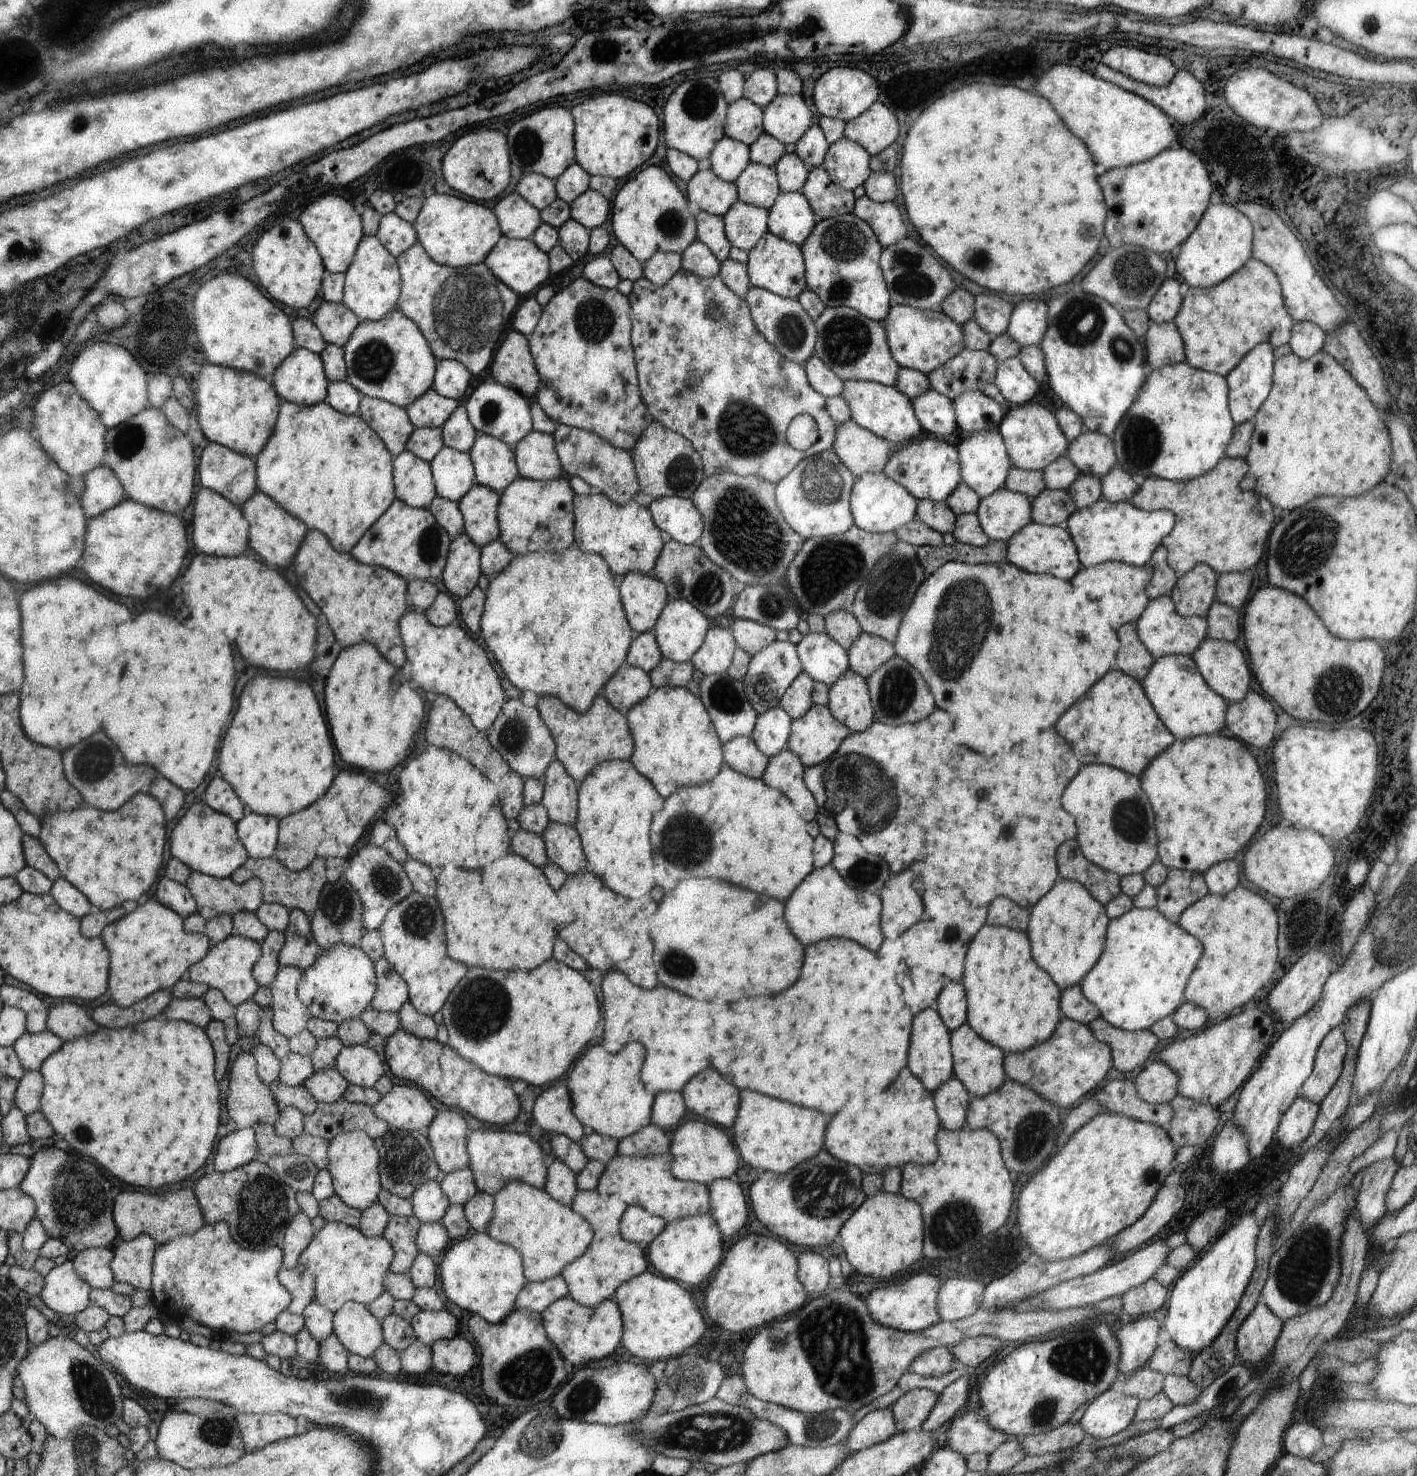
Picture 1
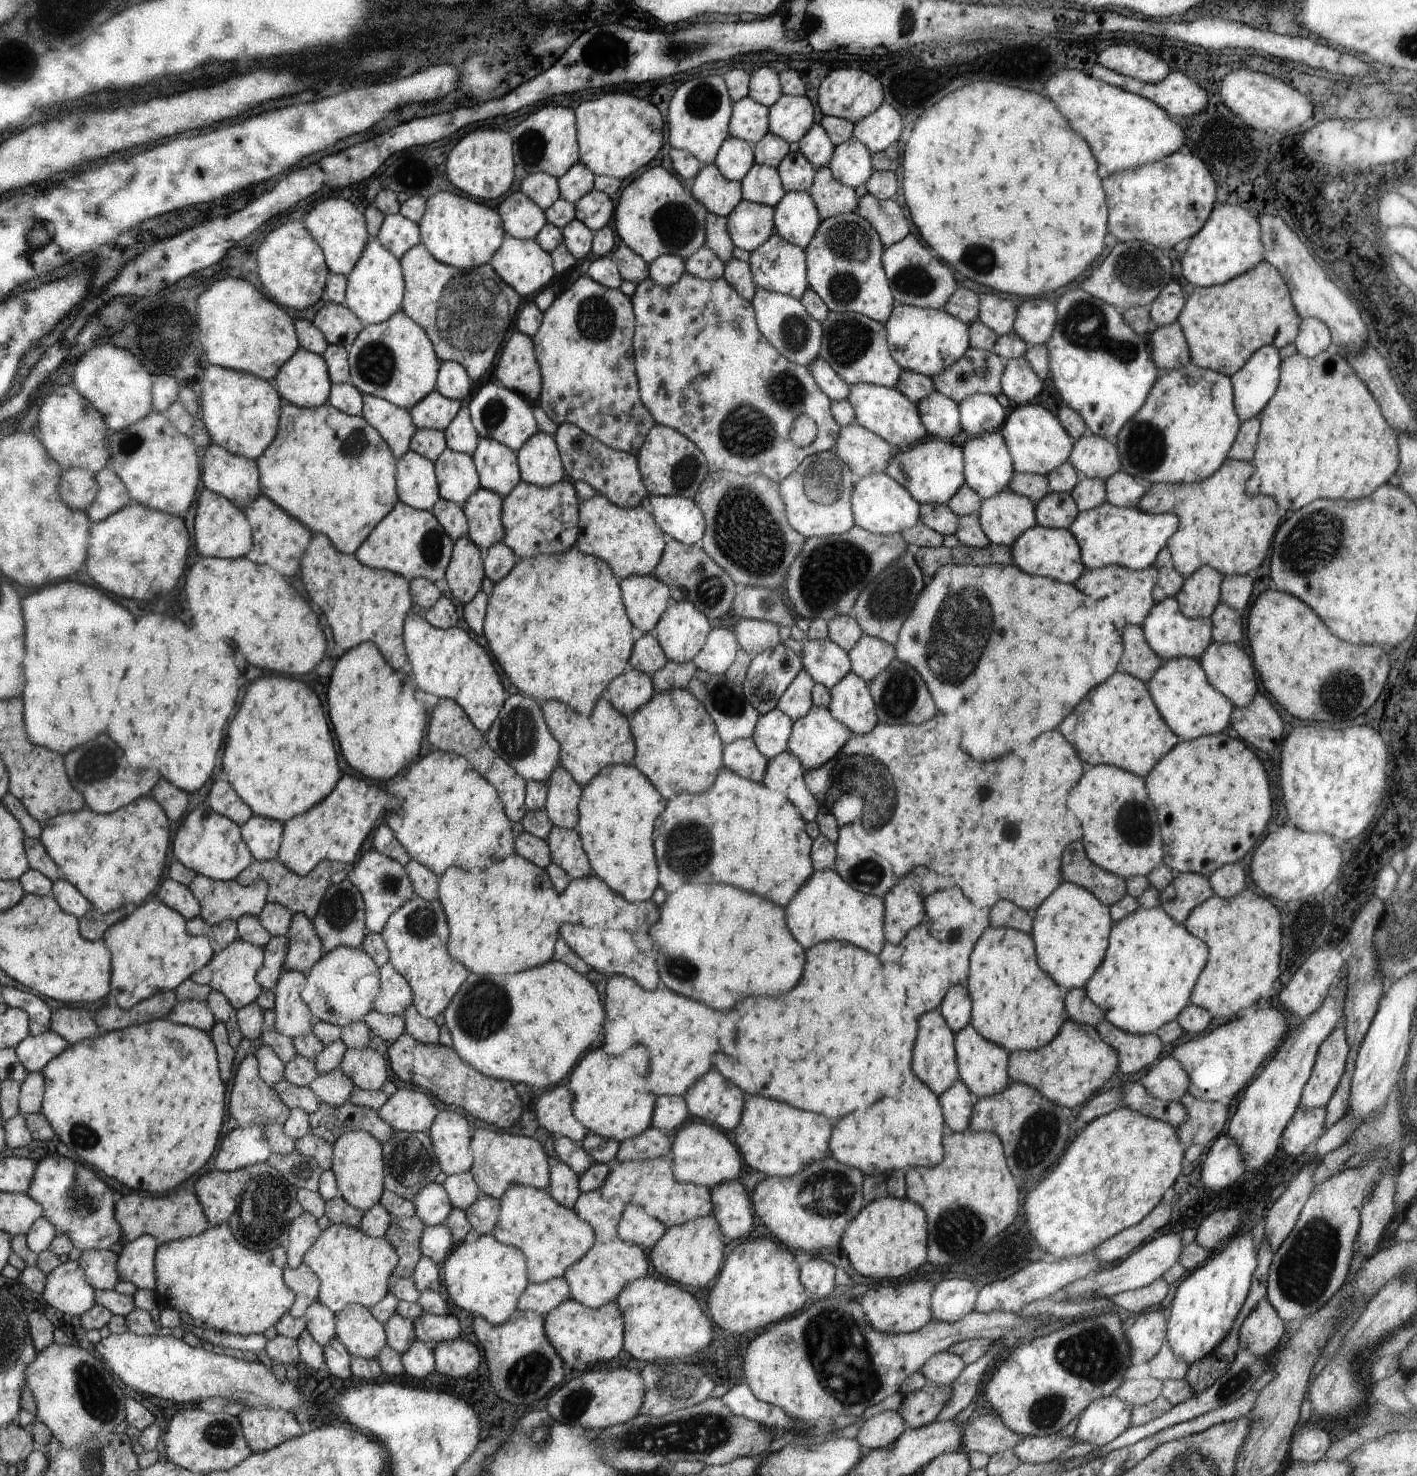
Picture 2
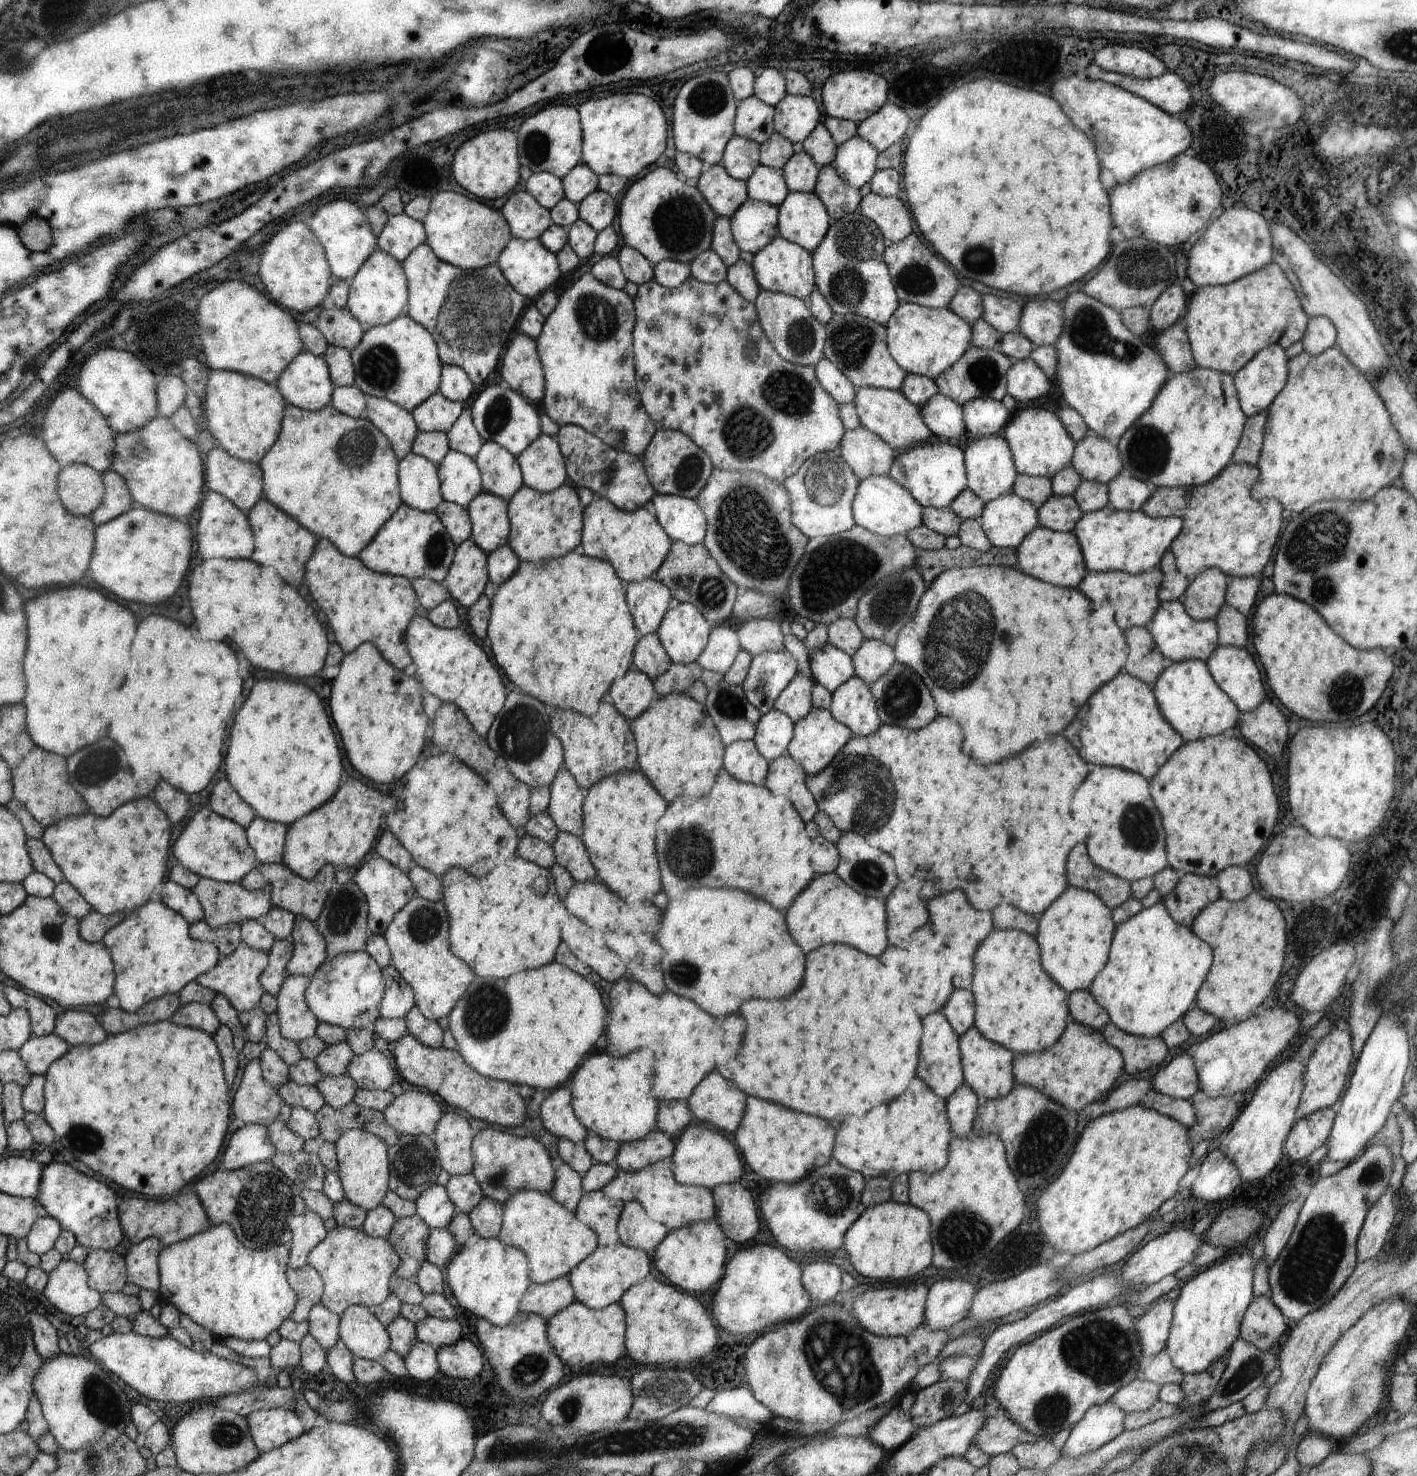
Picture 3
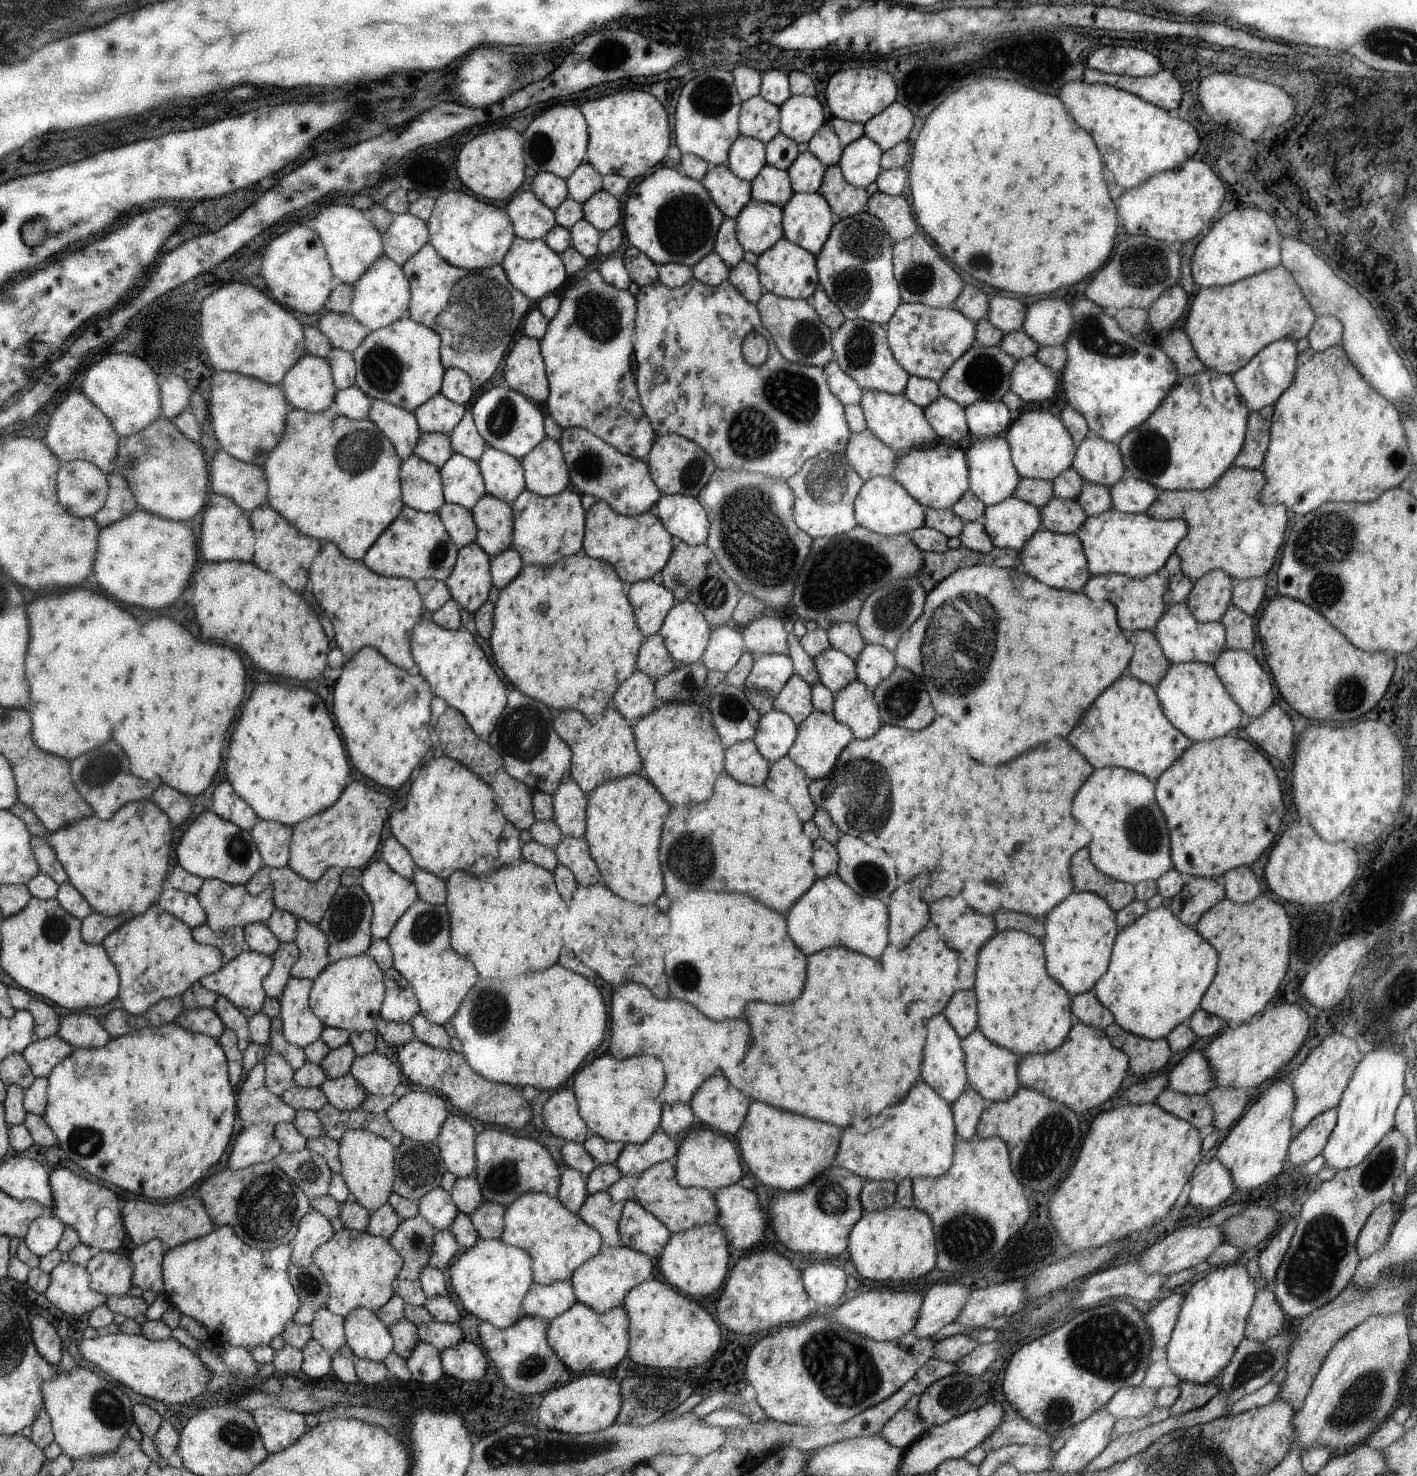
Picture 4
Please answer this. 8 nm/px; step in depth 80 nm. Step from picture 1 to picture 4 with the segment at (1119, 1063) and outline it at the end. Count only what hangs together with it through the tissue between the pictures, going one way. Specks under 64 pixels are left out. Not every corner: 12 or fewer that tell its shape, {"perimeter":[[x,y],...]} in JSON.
{"perimeter":[[1115,1023],[1105,1032],[1142,1079],[1162,1072],[1173,1056],[1165,1038],[1135,1036]]}

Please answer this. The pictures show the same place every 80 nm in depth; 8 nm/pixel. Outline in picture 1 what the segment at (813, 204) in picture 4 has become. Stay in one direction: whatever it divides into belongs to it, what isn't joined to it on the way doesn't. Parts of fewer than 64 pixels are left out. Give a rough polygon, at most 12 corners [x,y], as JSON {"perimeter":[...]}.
{"perimeter":[[801,191],[782,192],[769,232],[799,247],[820,220]]}

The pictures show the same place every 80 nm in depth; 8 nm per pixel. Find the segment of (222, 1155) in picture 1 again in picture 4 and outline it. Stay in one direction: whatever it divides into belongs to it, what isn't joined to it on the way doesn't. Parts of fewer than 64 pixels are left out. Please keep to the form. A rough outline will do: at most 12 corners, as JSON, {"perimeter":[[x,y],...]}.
{"perimeter":[[268,1123],[245,1126],[232,1142],[226,1168],[272,1161],[282,1152]]}

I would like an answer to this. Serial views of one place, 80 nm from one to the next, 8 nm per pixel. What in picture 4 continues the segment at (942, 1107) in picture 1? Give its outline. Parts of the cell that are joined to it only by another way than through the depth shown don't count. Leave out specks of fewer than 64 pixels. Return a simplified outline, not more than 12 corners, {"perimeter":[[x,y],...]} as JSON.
{"perimeter":[[968,1086],[946,1112],[958,1137],[974,1139],[991,1100]]}

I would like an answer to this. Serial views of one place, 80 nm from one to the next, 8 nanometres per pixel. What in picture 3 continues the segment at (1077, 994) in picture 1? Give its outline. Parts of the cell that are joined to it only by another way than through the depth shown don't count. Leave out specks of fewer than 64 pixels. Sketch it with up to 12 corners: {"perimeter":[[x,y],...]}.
{"perimeter":[[1088,991],[1069,993],[1071,1020],[1100,1031],[1108,1013]]}

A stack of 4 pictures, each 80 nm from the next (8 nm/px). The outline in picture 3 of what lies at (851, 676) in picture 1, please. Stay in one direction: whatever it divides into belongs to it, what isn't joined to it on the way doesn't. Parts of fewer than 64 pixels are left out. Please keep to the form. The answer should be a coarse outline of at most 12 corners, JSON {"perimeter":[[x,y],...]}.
{"perimeter":[[850,677],[832,692],[829,710],[855,736],[883,722],[869,685]]}

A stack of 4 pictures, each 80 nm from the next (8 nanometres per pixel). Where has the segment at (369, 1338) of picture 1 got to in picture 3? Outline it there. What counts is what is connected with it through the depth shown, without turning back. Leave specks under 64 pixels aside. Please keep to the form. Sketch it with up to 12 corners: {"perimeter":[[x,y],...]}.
{"perimeter":[[364,1305],[341,1314],[339,1338],[358,1359],[391,1348],[388,1328]]}

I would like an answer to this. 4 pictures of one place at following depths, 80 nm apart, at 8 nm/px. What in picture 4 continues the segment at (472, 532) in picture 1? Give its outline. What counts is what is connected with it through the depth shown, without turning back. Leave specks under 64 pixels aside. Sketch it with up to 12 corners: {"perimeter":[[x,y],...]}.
{"perimeter":[[488,492],[471,508],[476,543],[495,557],[513,544],[511,504]]}

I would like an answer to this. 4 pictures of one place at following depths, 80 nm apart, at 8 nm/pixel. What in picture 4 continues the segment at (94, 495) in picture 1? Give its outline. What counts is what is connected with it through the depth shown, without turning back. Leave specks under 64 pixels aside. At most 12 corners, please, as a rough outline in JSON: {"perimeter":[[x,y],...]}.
{"perimeter":[[120,472],[108,473],[104,506],[93,516],[100,530],[138,509]]}

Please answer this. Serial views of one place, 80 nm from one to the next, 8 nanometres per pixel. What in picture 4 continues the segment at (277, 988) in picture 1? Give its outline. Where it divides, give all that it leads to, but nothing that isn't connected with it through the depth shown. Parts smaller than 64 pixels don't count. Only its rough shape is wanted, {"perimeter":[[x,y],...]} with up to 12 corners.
{"perimeter":[[290,977],[282,1034],[304,1048],[326,1027],[308,1004],[313,981]]}

